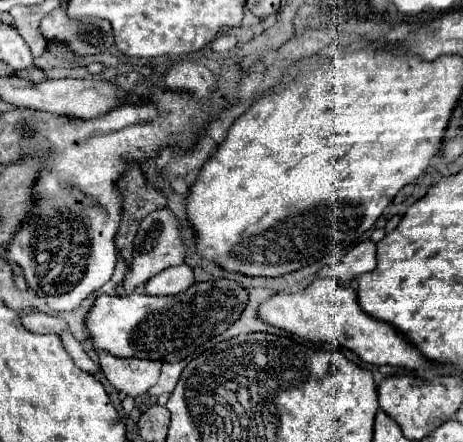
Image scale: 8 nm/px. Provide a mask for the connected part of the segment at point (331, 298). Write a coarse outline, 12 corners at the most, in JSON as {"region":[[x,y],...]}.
{"region":[[332,277],[276,293],[268,325],[372,365],[432,365]]}

